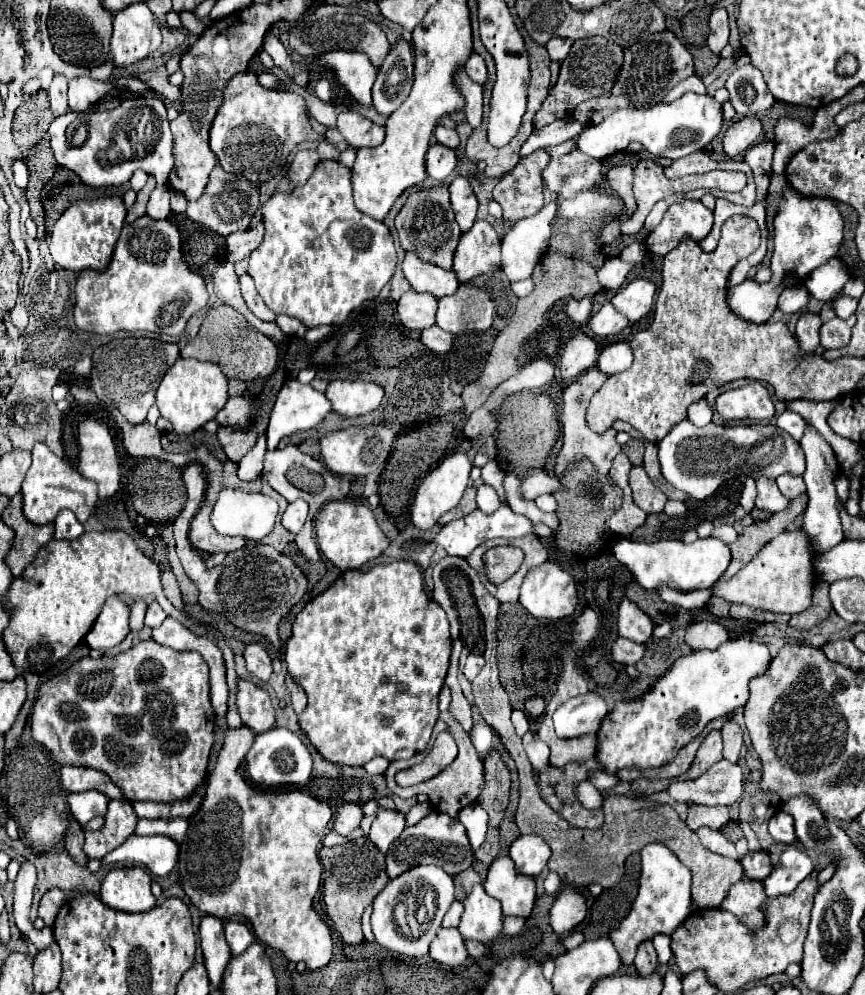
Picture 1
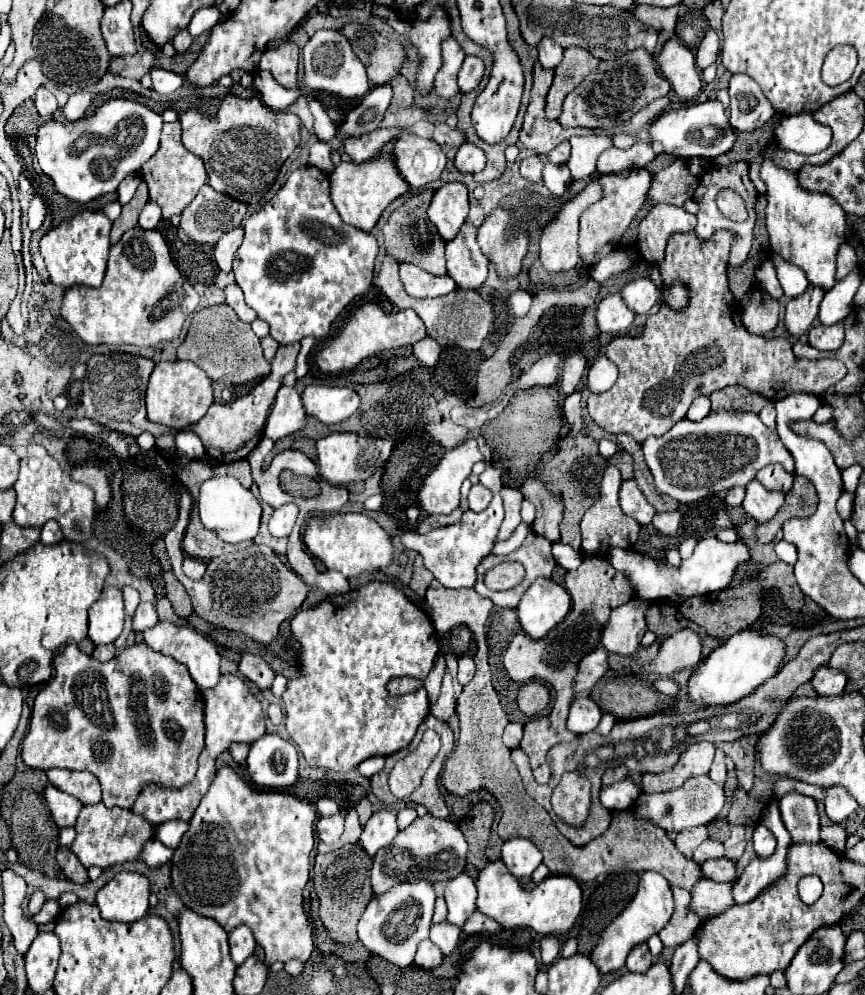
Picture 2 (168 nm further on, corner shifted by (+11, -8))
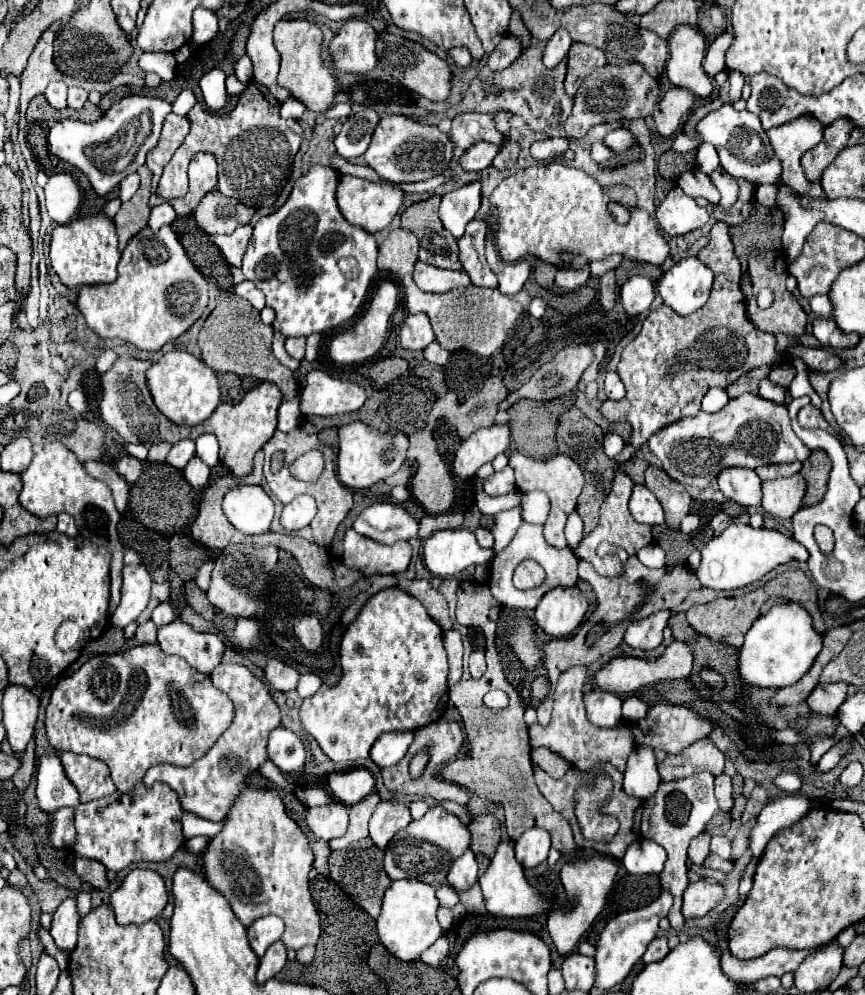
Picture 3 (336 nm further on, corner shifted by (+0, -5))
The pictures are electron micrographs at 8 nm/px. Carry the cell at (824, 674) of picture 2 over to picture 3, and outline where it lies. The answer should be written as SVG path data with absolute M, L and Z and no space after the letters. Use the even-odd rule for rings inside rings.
M829 682L829 684L819 684L807 698L807 704L811 710L823 716L833 716L837 714L837 708L845 702L845 698L847 698L847 684Z

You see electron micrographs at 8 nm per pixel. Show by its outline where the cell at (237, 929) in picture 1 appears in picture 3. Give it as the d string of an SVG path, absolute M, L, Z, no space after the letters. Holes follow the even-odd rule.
M265 916L257 918L249 928L247 928L247 938L253 948L253 952L261 958L269 944L277 942L283 934L283 920L277 916Z

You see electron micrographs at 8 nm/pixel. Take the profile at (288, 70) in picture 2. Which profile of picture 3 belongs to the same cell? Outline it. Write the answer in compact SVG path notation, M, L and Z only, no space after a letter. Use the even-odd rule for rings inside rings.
M281 20L275 26L275 48L281 54L281 70L277 84L293 94L307 110L321 112L327 110L339 92L335 72L321 62L321 28L309 20Z

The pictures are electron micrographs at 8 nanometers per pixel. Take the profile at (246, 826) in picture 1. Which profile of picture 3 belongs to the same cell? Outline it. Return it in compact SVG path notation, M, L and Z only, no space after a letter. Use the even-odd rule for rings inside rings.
M245 786L229 808L223 830L201 852L201 872L213 880L213 886L219 886L239 922L251 926L259 916L279 916L285 924L281 940L291 944L293 950L319 942L319 914L309 894L311 868L309 838L287 814L279 790Z

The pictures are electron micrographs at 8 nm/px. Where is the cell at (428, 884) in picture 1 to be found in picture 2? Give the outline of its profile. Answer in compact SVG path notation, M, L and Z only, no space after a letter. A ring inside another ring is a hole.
M428 881L394 885L386 893L372 897L358 923L358 939L374 955L380 955L382 959L398 967L408 967L414 961L418 943L428 937L432 925L434 901L436 901L436 893L432 883Z

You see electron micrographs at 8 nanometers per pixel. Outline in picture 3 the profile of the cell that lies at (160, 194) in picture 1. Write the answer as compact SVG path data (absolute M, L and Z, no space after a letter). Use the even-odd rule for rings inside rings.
M163 202L163 204L155 206L155 208L151 208L149 228L151 228L151 230L157 230L157 228L161 228L161 226L165 226L165 224L171 224L173 220L175 220L175 210L173 210L173 206L171 206L169 202Z

